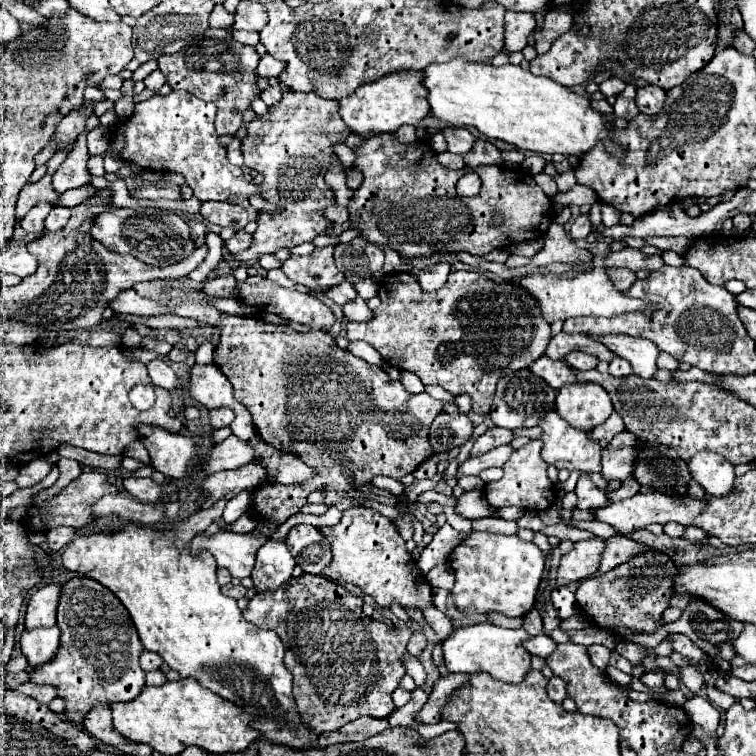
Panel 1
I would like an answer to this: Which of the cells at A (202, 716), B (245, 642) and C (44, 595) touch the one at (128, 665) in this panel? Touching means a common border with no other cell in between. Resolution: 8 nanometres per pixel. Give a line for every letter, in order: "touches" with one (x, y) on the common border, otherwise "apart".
A: touches (129, 700)
B: touches (119, 601)
C: touches (57, 604)

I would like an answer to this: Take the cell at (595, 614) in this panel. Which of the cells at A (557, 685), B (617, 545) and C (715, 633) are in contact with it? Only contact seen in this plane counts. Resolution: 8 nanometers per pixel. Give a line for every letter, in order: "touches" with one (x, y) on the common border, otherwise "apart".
A: apart
B: touches (623, 562)
C: touches (640, 632)

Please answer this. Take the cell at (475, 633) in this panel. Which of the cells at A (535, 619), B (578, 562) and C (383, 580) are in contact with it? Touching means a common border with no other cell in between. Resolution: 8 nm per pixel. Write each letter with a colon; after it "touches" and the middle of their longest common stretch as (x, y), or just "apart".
A: touches (526, 631)
B: apart
C: touches (447, 636)

